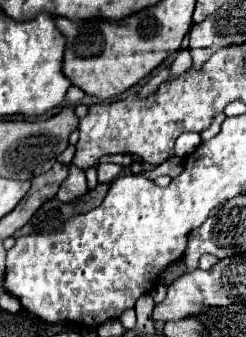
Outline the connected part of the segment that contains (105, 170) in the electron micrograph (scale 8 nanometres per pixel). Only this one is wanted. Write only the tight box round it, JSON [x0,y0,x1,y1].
[98,163,122,183]

